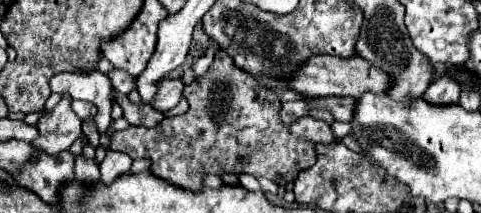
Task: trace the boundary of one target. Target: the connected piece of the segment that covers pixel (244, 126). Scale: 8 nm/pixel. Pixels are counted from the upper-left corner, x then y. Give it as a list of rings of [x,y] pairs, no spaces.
[[[223,49],[215,53],[215,61],[207,69],[207,73],[197,79],[195,83],[185,87],[185,97],[189,99],[189,111],[177,117],[165,117],[157,127],[135,127],[131,125],[125,131],[119,131],[111,137],[111,149],[121,151],[129,155],[131,159],[149,159],[151,167],[149,171],[155,177],[161,177],[163,181],[187,189],[187,191],[201,191],[203,189],[203,177],[213,173],[233,173],[233,175],[253,175],[253,177],[265,177],[275,181],[277,185],[287,185],[295,181],[295,177],[303,171],[313,167],[317,159],[315,143],[309,143],[305,139],[297,139],[289,127],[281,121],[281,99],[271,89],[263,87],[253,75],[247,71],[241,71],[235,67],[233,57],[229,57]]]

